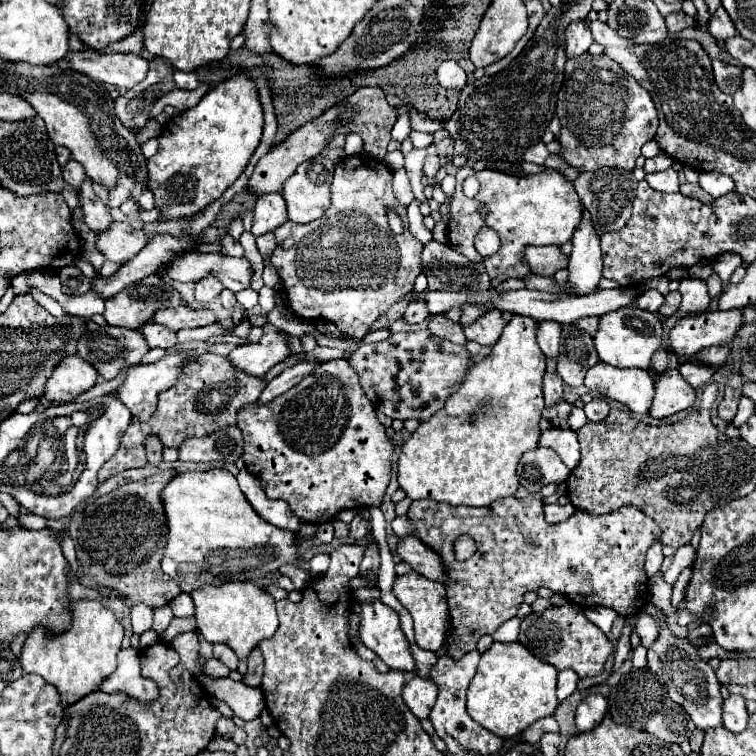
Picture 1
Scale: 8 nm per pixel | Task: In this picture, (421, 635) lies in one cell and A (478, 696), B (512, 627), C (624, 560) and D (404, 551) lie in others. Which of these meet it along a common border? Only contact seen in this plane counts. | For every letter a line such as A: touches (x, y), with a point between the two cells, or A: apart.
A: apart
B: apart
C: touches (447, 613)
D: touches (426, 577)

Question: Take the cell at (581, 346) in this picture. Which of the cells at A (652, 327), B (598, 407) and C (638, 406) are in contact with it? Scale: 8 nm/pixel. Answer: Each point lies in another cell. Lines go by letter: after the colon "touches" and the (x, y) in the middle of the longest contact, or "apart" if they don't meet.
A: touches (594, 347)
B: apart
C: touches (586, 372)

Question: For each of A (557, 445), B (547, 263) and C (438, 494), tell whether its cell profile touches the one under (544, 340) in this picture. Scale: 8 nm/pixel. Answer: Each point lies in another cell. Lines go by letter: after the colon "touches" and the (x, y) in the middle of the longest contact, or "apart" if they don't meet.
A: apart
B: apart
C: touches (537, 342)

